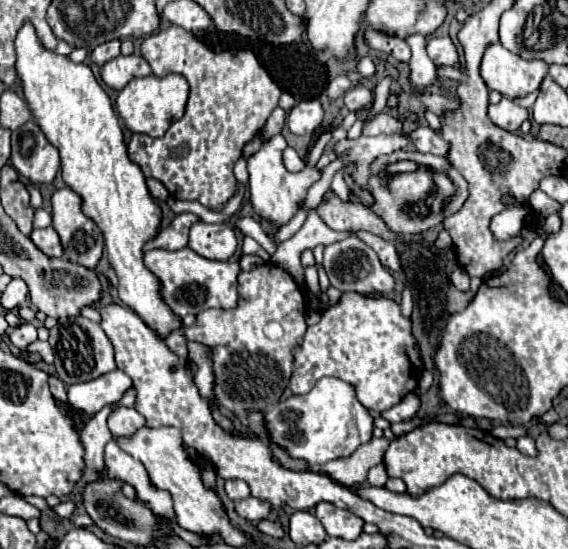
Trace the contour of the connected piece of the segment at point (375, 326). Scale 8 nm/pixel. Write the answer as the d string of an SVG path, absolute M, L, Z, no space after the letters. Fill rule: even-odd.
M346 291L338 299L338 303L330 305L322 313L322 319L316 325L308 327L302 345L294 349L294 375L290 379L290 389L294 395L302 395L308 393L318 379L336 377L356 389L358 401L364 407L380 413L400 403L408 393L416 391L422 369L424 365L420 361L418 343L412 335L412 321L402 315L400 305L388 297L368 297L356 291Z

